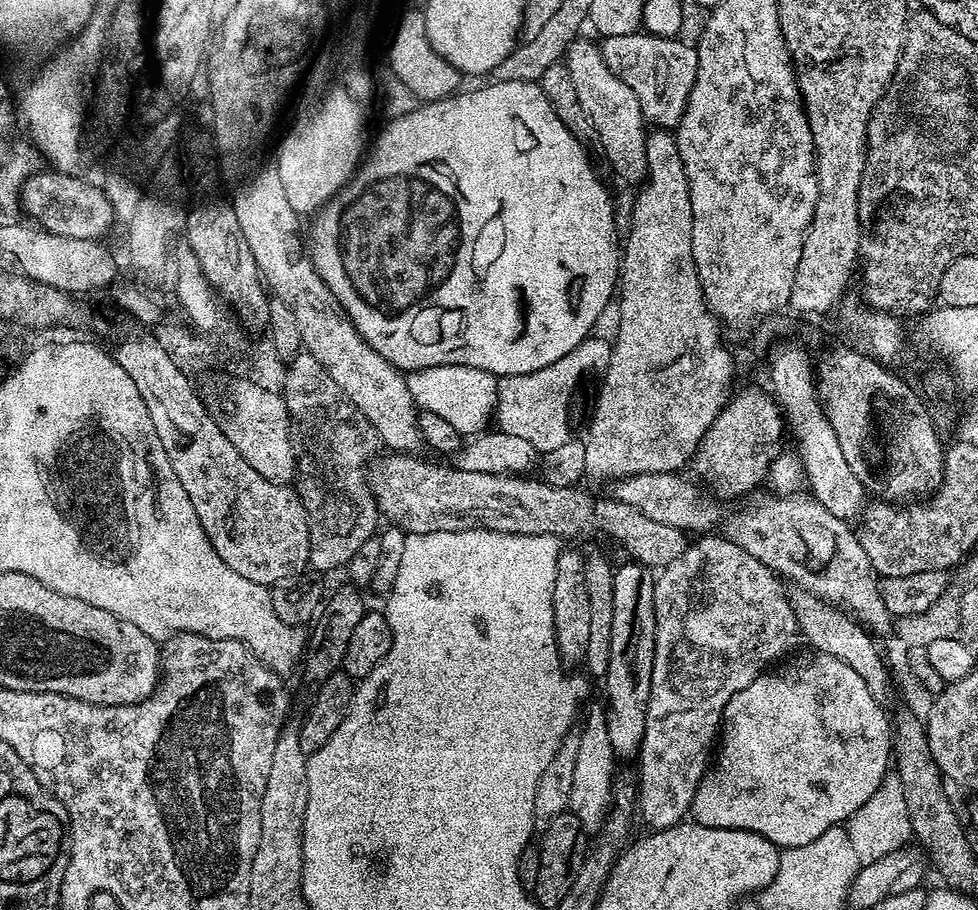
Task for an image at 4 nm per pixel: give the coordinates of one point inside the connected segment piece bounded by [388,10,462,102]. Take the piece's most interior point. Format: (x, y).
(414, 60)

